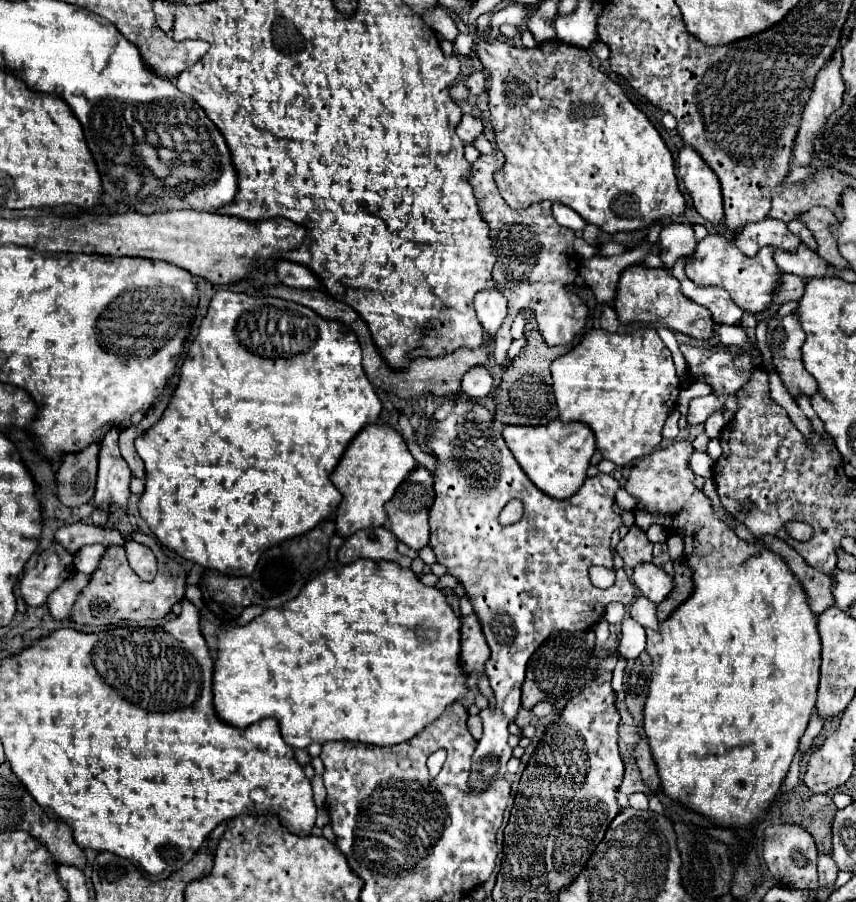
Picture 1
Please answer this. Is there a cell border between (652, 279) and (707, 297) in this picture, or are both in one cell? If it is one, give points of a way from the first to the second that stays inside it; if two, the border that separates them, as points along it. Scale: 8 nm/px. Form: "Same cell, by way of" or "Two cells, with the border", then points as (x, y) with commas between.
Two cells, with the border (670, 271), (672, 276), (675, 276), (678, 282), (680, 282), (680, 290), (690, 300), (710, 310), (716, 326)

